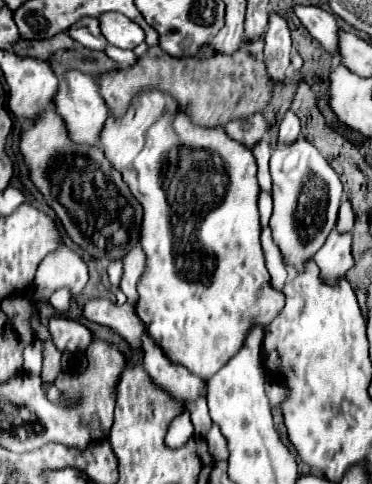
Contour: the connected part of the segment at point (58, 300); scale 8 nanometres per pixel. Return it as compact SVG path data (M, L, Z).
M58 289L58 291L54 291L52 293L52 297L48 299L50 301L50 305L56 309L56 313L58 315L62 315L62 313L66 313L68 311L68 307L70 307L70 291L66 291L66 289Z

